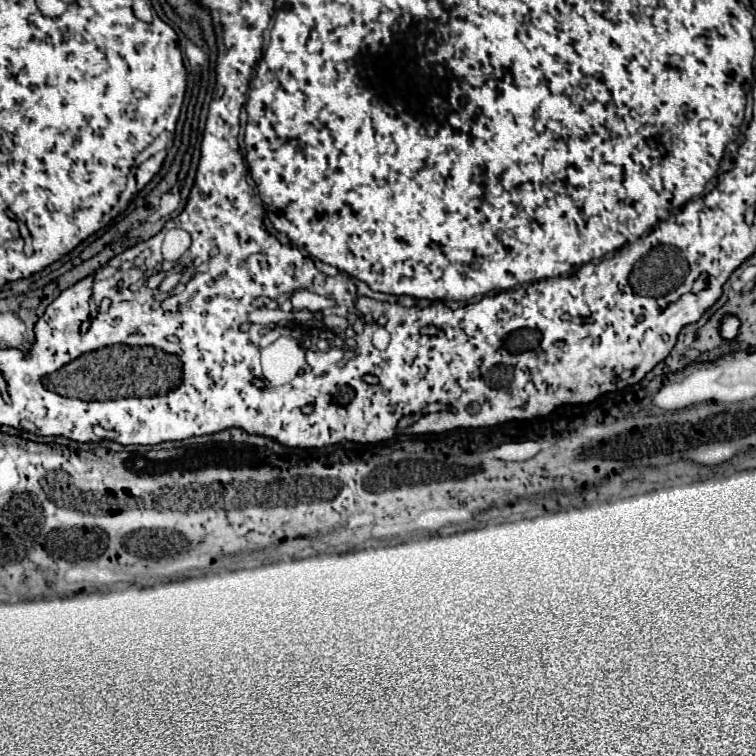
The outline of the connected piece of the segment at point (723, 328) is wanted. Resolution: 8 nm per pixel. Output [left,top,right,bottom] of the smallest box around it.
[719,313,741,341]

